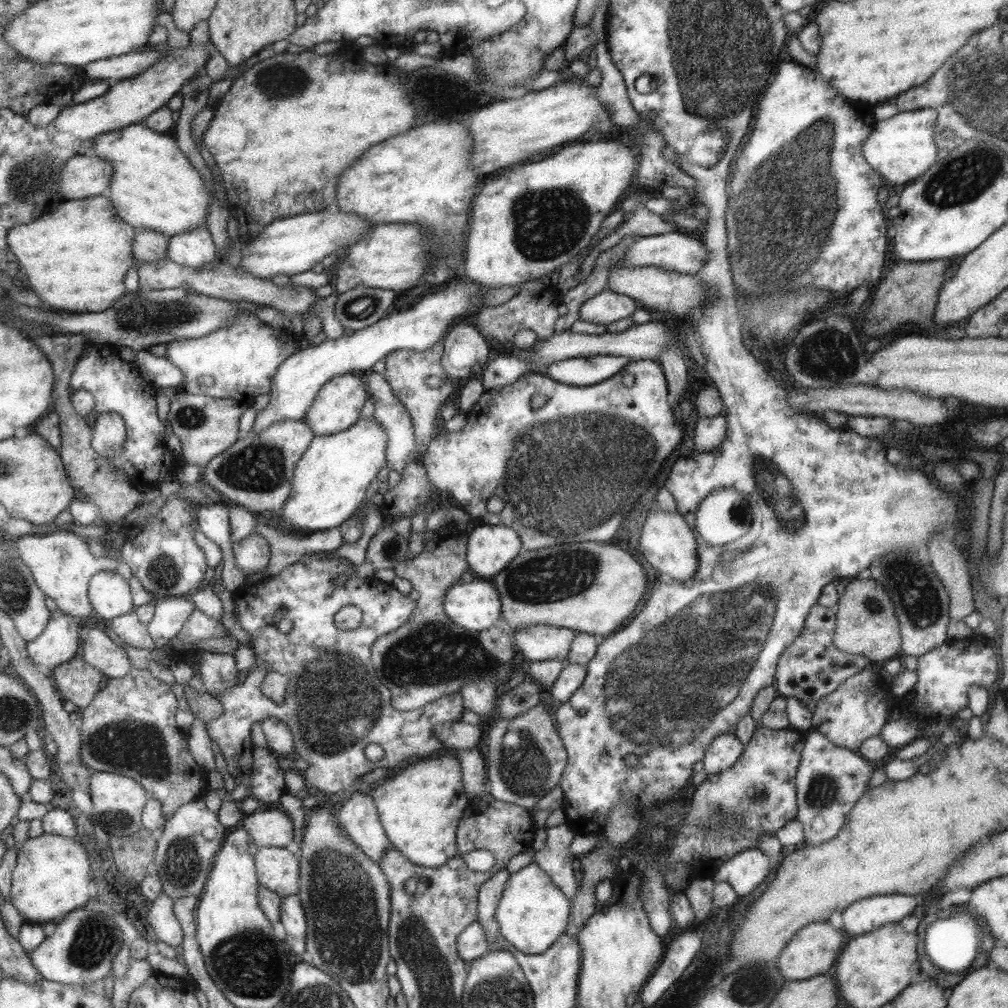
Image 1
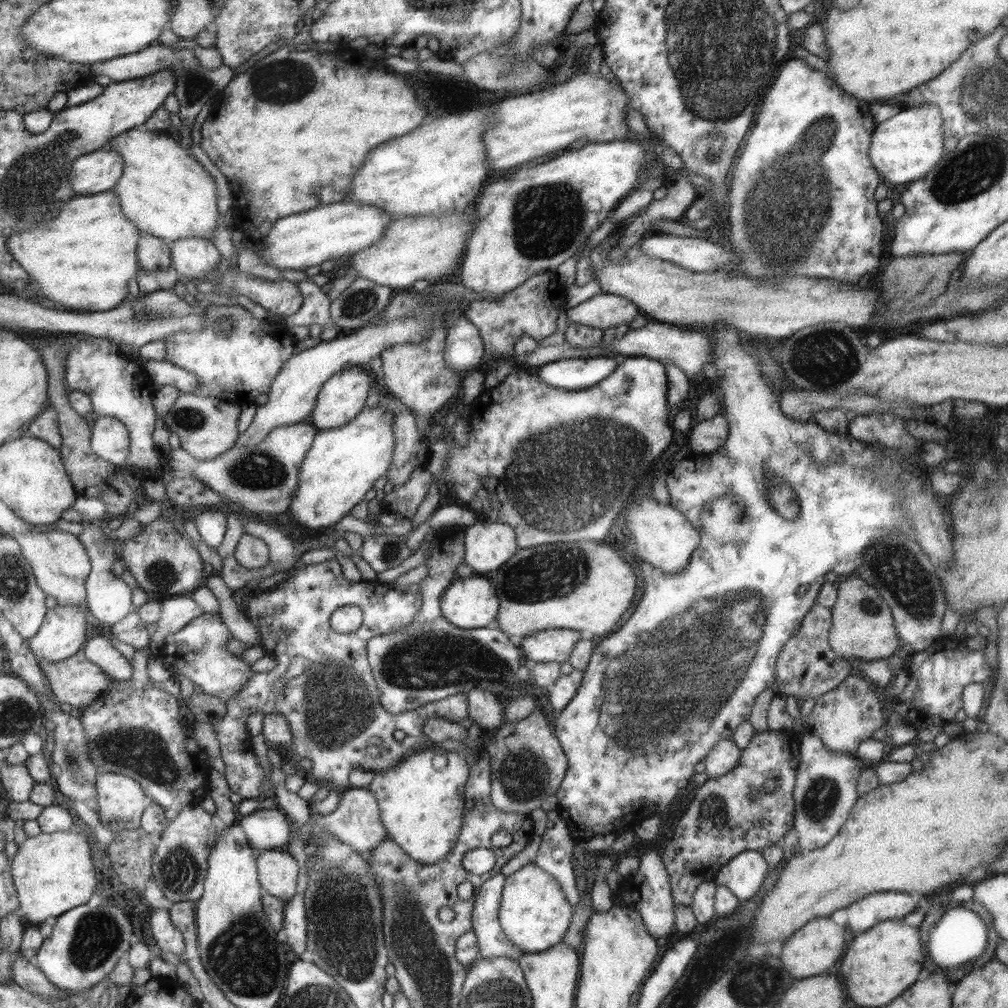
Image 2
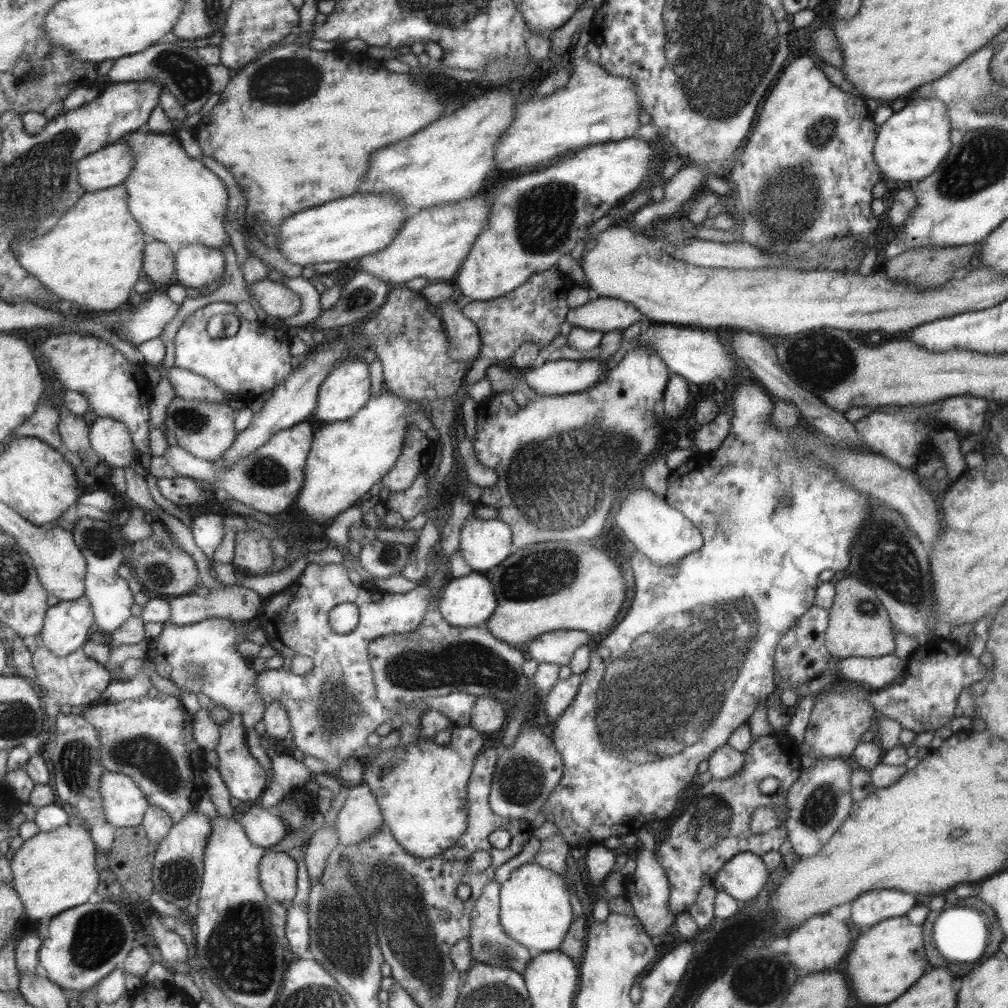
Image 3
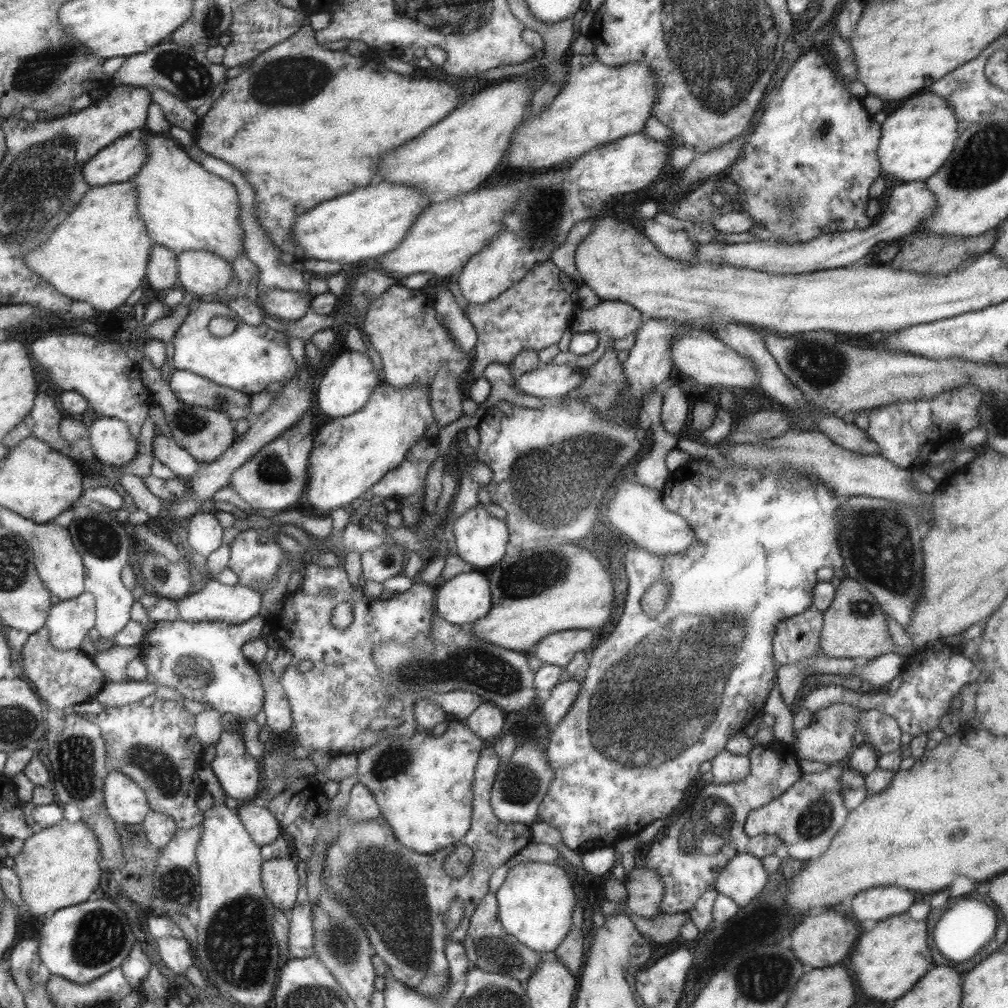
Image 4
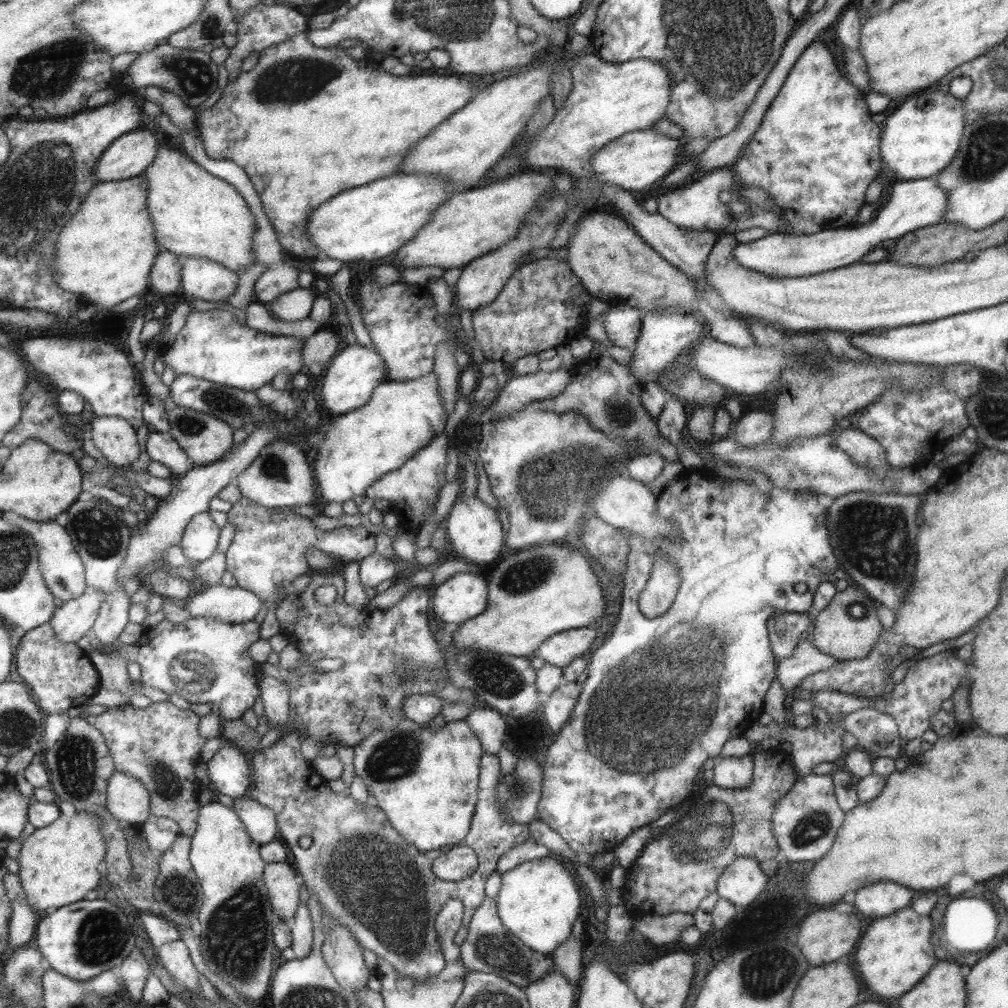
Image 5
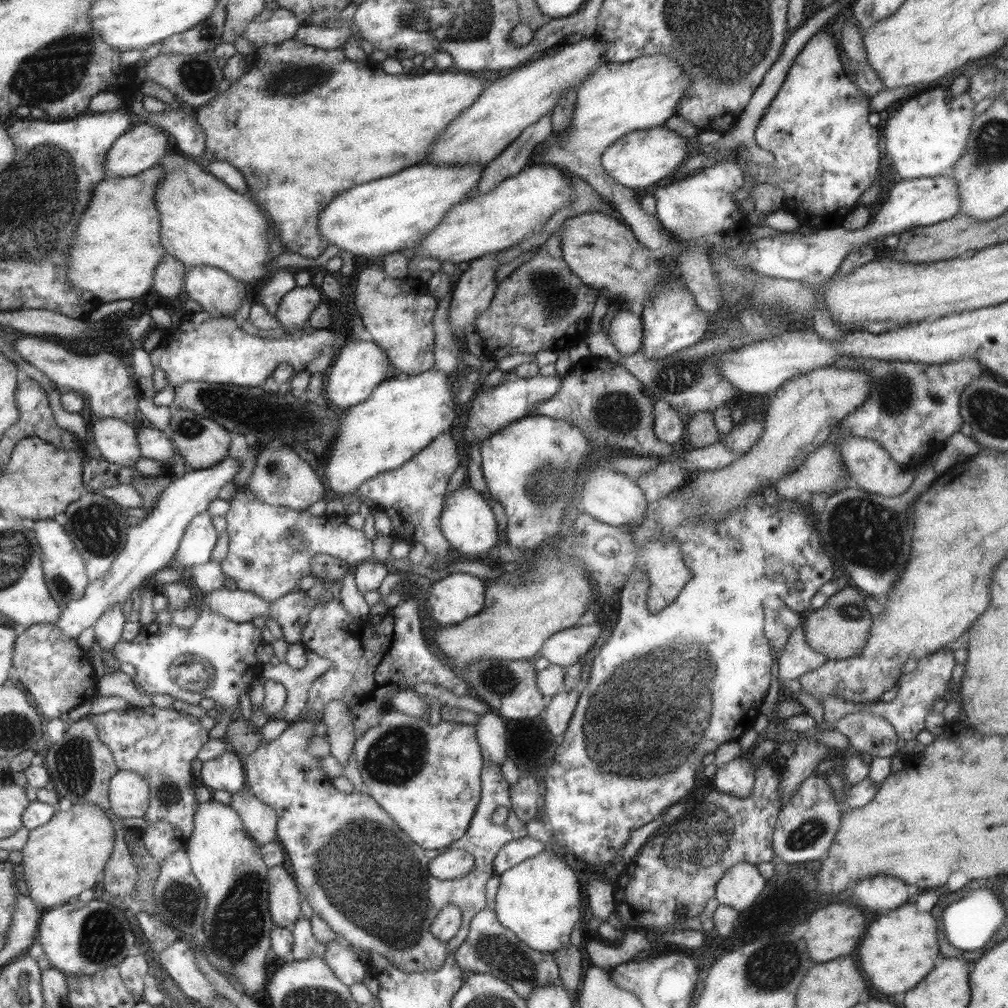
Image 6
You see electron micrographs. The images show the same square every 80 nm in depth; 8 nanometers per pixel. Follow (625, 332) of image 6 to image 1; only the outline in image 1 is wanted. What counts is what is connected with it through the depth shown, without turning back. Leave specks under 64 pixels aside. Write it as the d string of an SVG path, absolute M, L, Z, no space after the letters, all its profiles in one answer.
M603 290L595 293L595 296L588 298L578 307L579 320L593 324L608 324L621 318L629 318L637 303L623 294Z

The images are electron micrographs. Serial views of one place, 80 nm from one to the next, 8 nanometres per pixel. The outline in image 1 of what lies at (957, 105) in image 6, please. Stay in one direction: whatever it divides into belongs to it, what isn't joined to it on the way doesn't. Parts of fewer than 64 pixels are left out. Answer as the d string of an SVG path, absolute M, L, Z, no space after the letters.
M932 108L897 112L893 118L879 120L863 144L865 162L877 170L883 180L893 184L906 184L921 176L937 159L937 146L933 142L937 112Z

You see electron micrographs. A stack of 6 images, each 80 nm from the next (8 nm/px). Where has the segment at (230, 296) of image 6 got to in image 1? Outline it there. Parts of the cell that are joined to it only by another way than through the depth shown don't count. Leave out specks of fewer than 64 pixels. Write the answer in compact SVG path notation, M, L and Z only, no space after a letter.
M202 224L189 232L169 238L166 257L179 266L202 268L220 259L220 254L213 244L208 228Z

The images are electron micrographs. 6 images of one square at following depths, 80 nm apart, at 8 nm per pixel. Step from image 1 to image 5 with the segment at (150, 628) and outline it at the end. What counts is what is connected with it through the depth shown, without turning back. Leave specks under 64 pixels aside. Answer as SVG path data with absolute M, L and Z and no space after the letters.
M214 584L191 595L182 607L191 618L217 618L229 624L242 624L254 620L261 604L258 596L237 585Z

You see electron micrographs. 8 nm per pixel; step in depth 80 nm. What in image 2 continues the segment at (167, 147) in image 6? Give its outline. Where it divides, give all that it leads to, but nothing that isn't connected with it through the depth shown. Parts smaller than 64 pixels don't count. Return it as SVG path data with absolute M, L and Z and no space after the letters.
M107 148L78 156L70 165L71 188L76 195L111 191L123 172L123 161L117 151Z

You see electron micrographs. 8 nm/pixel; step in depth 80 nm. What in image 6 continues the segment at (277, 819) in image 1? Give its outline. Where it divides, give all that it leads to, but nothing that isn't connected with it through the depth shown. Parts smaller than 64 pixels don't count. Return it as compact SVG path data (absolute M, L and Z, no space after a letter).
M246 788L231 793L228 804L242 820L247 834L260 845L276 840L276 812Z

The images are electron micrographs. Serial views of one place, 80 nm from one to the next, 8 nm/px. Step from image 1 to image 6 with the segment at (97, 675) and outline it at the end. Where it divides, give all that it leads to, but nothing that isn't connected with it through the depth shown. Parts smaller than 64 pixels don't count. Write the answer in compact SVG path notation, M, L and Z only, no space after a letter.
M37 624L18 631L12 652L12 676L15 683L31 694L35 710L45 721L57 718L79 704L90 703L98 695L98 678L89 656L74 638L69 638L53 624Z

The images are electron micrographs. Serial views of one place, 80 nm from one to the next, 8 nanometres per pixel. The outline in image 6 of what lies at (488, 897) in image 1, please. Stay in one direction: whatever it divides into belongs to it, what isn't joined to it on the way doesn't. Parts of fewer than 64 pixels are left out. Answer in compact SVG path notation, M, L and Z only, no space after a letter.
M485 907L481 912L475 914L469 926L465 940L453 953L455 963L465 975L491 972L491 976L503 980L519 997L525 1000L536 987L559 983L558 967L552 954L536 952L529 948L511 930L499 924L493 910Z

